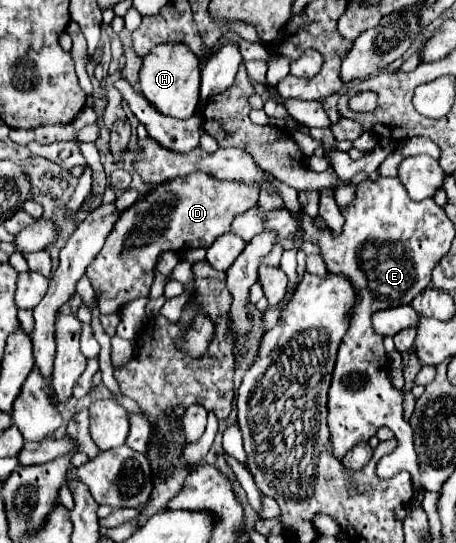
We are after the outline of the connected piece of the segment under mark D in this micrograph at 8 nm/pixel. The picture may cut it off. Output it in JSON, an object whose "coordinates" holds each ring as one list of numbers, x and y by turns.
{"coordinates":[[189,173,157,185,147,195,125,209,105,247,87,269,87,277,99,295,99,311,115,313,125,303,137,297,147,297,153,283,155,263,165,251,187,251,195,247,207,249,215,237,229,231,229,225,245,209,251,209,259,199,257,185,241,185,241,181,217,181,209,173]]}

